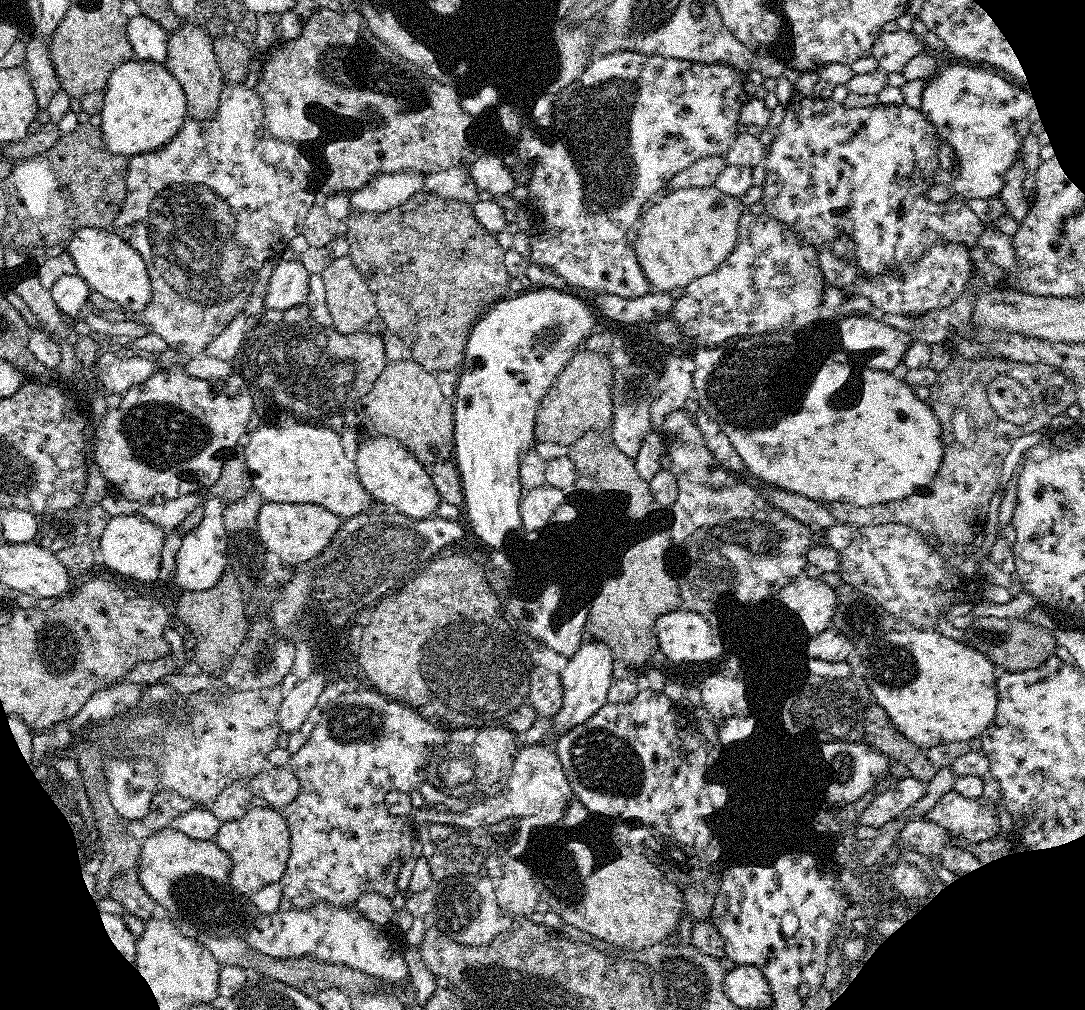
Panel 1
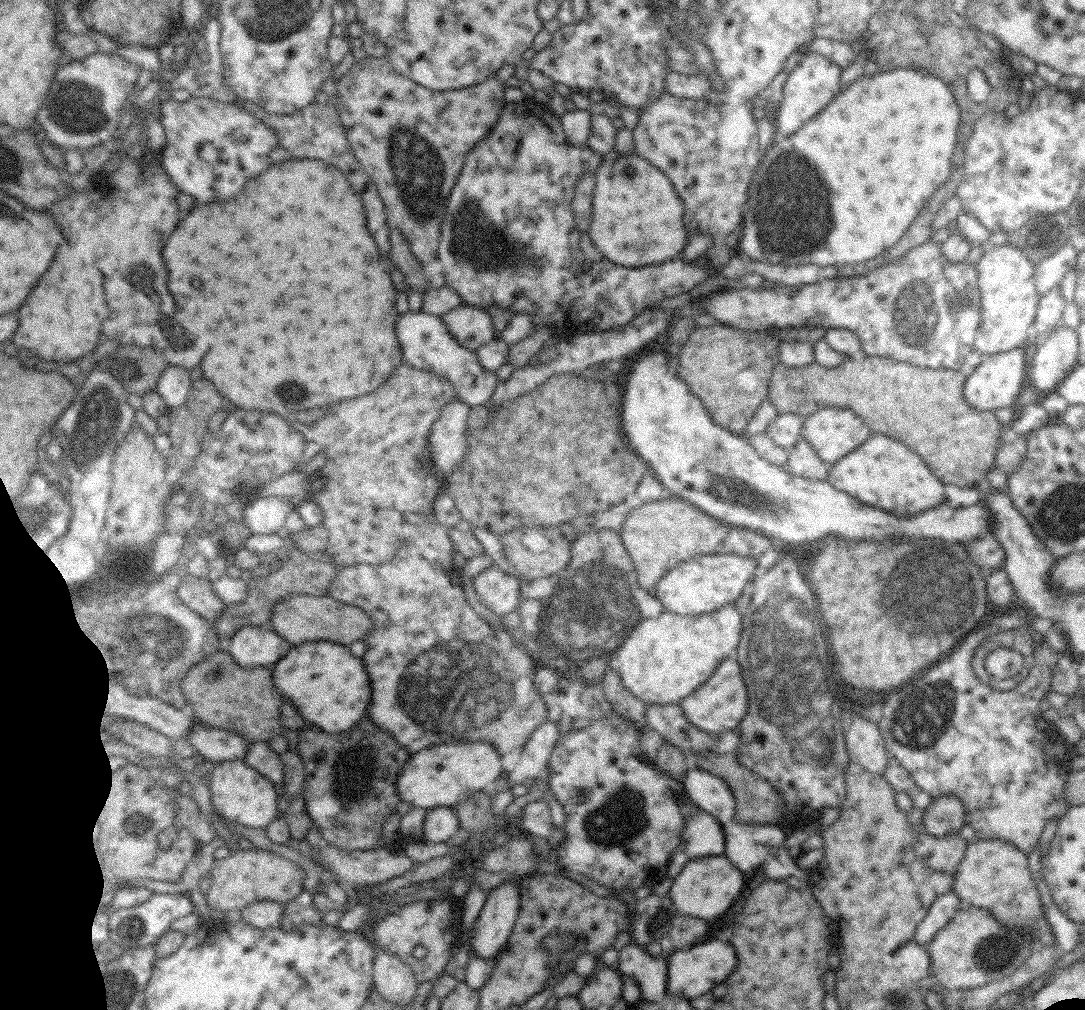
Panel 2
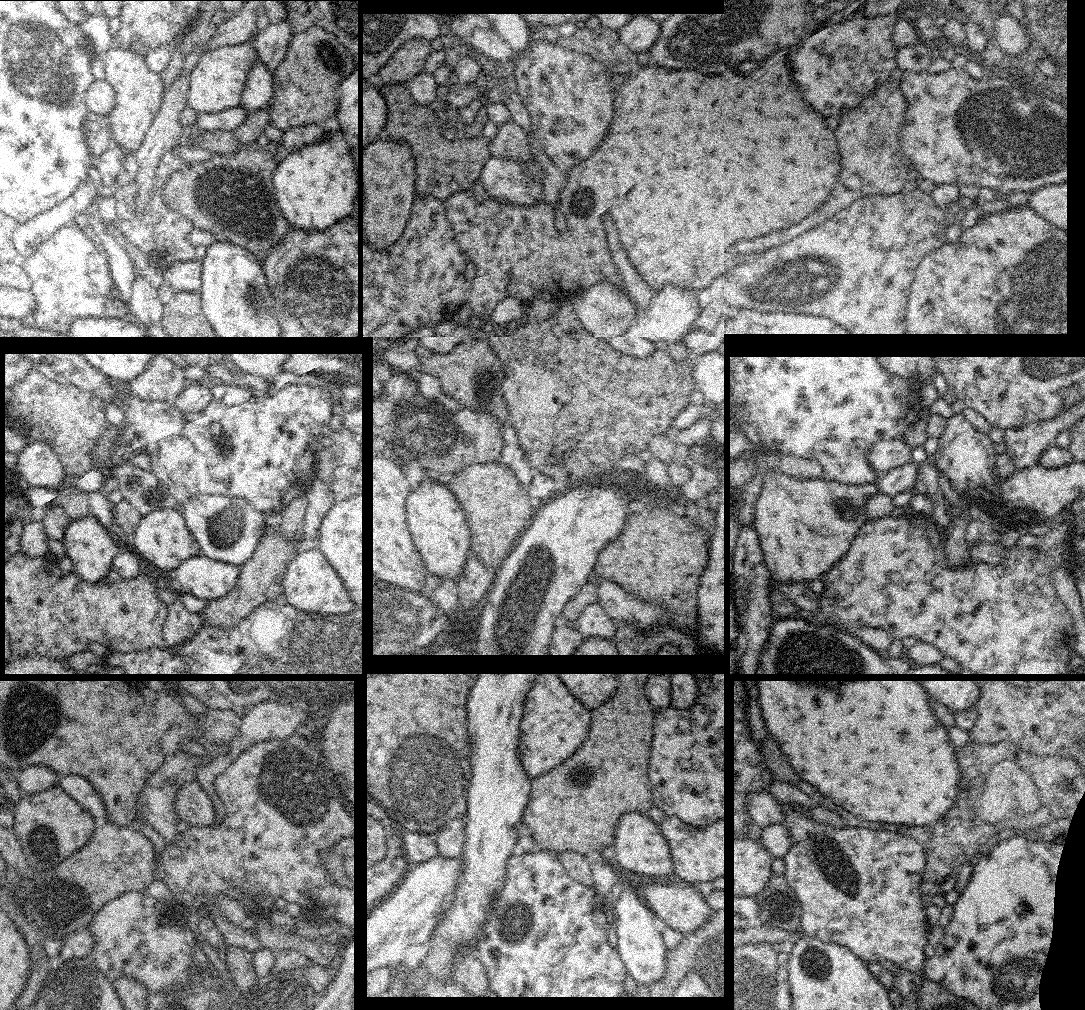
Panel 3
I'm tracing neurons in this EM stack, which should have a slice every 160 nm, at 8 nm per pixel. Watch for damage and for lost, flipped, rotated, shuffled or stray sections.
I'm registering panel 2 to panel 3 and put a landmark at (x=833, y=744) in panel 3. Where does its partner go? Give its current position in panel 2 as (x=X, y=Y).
(x=880, y=188)

